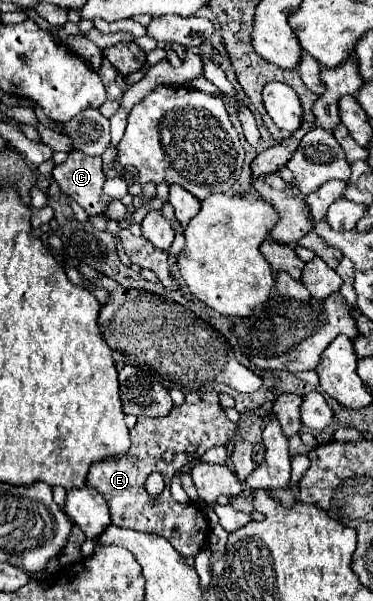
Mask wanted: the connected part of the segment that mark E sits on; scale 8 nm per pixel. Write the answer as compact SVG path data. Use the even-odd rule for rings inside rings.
M217 391L187 393L185 403L179 407L173 407L169 415L139 417L135 427L131 429L131 441L133 441L131 449L127 453L123 453L121 457L109 457L105 461L93 463L87 473L87 485L97 489L105 497L113 525L161 535L183 557L195 557L205 547L211 527L209 527L209 521L205 519L203 511L197 509L193 503L173 501L173 497L169 493L171 473L179 471L187 461L199 459L209 447L227 445L231 441L231 437L235 435L235 431L237 431L235 423L231 423L225 417L225 413L219 405ZM189 445L197 445L197 451L187 453ZM167 449L171 449L175 453L171 463L167 463L163 459L163 453ZM155 471L163 473L165 489L157 499L151 499L149 493L145 491L145 481Z

